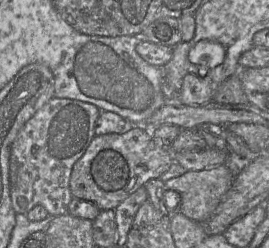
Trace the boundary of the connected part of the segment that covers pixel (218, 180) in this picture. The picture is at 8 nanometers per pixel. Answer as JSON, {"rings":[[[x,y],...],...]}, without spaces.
{"rings":[[[220,164],[199,171],[186,171],[167,180],[164,185],[180,194],[179,212],[202,224],[213,214],[234,178],[226,164]]]}

